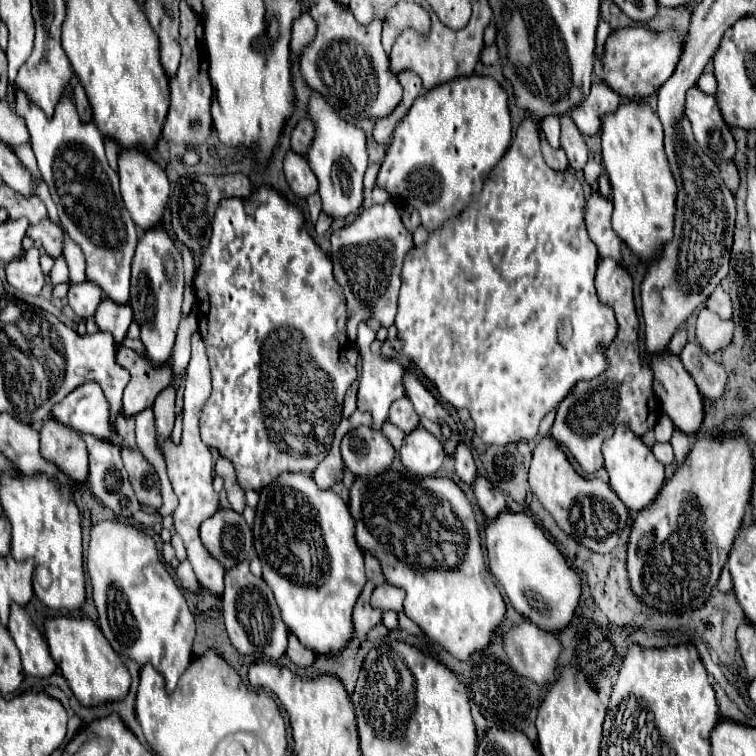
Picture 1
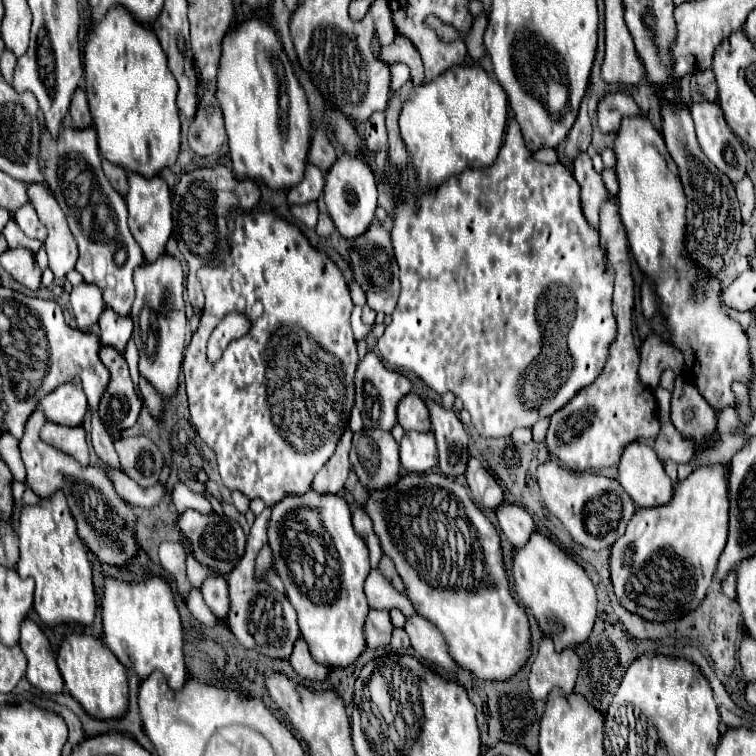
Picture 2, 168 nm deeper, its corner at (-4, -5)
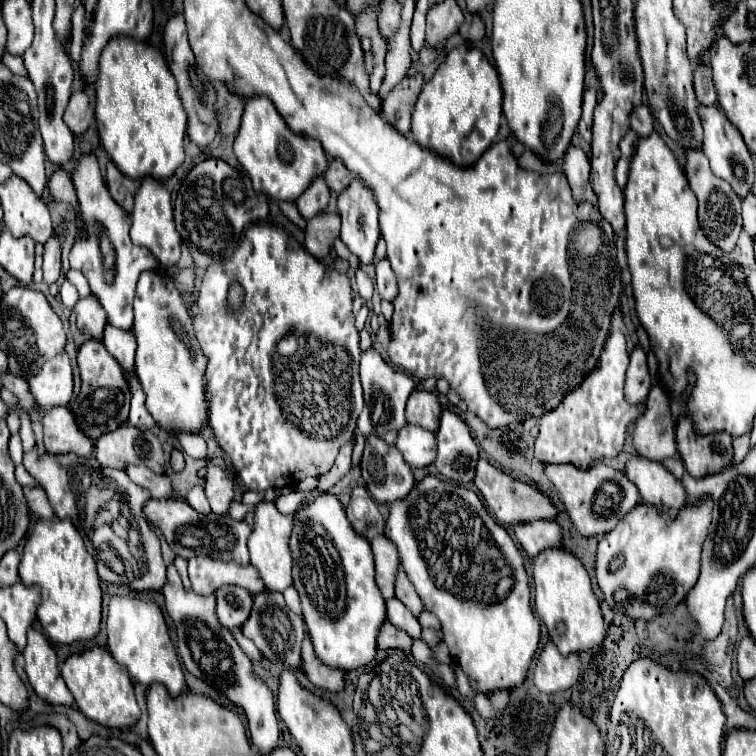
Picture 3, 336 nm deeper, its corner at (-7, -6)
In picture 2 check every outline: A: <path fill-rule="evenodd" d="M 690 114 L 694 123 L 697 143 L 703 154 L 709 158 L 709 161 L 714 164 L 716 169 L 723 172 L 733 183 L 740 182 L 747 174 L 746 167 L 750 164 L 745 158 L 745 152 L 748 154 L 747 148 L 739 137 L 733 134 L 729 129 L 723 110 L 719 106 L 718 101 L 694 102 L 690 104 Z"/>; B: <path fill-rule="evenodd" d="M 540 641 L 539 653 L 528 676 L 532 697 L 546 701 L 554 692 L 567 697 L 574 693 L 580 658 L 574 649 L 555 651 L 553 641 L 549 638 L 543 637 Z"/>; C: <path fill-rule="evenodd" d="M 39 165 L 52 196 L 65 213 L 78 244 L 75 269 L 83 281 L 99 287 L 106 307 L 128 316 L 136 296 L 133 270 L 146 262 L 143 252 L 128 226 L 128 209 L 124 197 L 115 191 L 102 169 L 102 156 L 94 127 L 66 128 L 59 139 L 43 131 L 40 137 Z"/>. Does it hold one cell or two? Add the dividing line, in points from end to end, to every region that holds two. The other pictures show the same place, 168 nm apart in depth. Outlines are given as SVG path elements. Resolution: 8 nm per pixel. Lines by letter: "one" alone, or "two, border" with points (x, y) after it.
A: one
B: one
C: one

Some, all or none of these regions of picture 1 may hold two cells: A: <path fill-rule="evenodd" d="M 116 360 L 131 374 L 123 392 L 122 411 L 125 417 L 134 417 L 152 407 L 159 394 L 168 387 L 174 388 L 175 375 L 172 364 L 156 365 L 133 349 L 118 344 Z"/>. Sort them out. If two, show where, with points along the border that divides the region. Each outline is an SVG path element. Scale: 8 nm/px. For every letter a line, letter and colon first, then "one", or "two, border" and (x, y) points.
A: one

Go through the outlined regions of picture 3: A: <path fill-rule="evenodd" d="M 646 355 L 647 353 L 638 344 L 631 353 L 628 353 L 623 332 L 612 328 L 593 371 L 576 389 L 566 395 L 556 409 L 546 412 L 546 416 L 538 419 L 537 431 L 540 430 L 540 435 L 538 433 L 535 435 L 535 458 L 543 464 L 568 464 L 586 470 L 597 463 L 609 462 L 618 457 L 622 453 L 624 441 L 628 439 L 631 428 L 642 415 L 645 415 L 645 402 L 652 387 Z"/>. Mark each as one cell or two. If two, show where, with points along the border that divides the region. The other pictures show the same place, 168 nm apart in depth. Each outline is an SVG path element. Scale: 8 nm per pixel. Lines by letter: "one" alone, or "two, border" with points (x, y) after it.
A: two, border (631, 353), (625, 372), (624, 396), (629, 402), (644, 403)

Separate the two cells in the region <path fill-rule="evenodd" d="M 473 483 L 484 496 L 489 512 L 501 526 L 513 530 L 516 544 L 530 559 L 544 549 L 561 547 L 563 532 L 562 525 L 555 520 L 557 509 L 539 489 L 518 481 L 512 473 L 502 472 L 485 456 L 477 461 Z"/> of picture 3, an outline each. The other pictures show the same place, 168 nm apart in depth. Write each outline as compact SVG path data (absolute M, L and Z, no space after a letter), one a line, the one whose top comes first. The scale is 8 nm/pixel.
M480 456L477 461L473 483L484 496L489 512L503 527L512 528L516 523L527 521L555 520L557 509L547 495L543 495L534 486L513 478L512 473L502 472L485 456Z
M535 520L516 523L513 530L517 545L531 559L547 548L559 548L562 543L562 525L556 520Z

